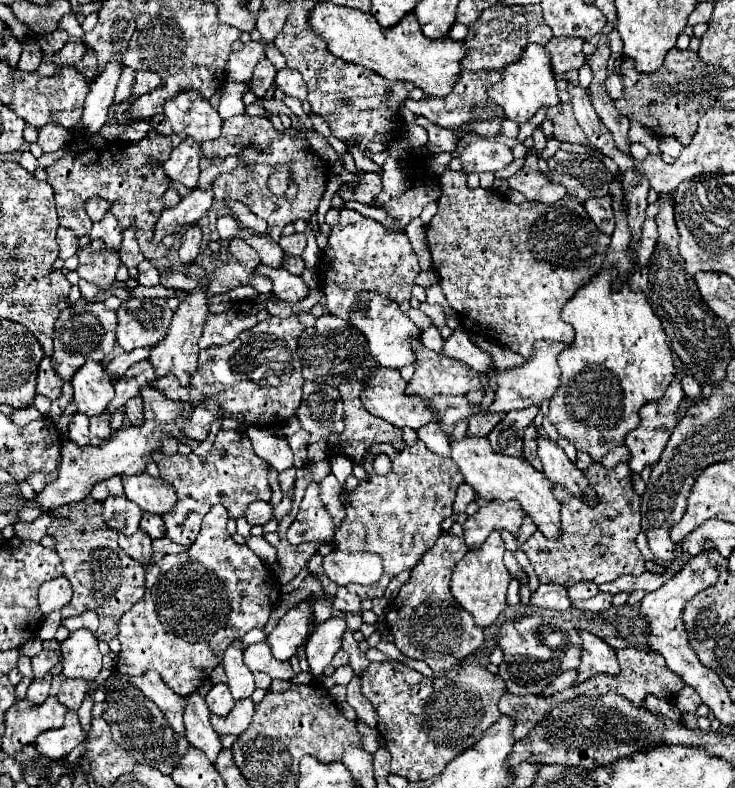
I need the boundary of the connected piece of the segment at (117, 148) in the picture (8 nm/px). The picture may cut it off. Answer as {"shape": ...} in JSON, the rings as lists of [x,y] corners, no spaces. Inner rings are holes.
{"shape":[[[83,130],[75,134],[67,146],[69,146],[69,152],[61,160],[45,168],[47,182],[55,192],[59,226],[73,230],[77,238],[87,236],[91,232],[91,218],[87,216],[83,204],[91,196],[101,196],[109,202],[115,202],[111,210],[119,220],[121,230],[125,230],[131,224],[137,228],[137,242],[145,258],[147,260],[163,258],[165,252],[173,246],[175,234],[167,236],[159,246],[155,246],[151,242],[151,230],[159,220],[161,210],[165,208],[163,194],[167,190],[167,176],[161,164],[171,154],[171,148],[173,148],[171,138],[149,130],[149,134],[141,142],[119,142],[119,140],[105,140],[101,136],[95,136]],[[149,160],[157,160],[157,166],[151,168]]]}

